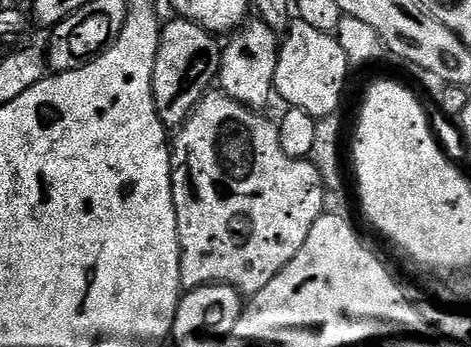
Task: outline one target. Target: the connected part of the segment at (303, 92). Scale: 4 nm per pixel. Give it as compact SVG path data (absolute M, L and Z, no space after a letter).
M296 19L289 24L280 41L280 54L274 82L278 97L289 106L300 108L309 116L319 119L339 110L340 96L348 81L348 56L335 35L318 31L310 23Z

